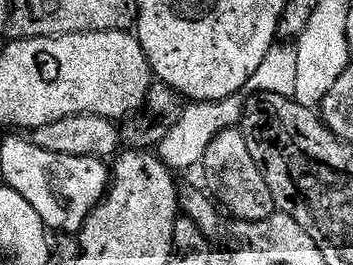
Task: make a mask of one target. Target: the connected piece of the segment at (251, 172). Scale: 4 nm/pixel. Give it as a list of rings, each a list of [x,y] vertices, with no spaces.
[[[233,127],[220,131],[212,139],[212,143],[209,143],[200,165],[202,169],[206,168],[206,177],[210,180],[209,192],[231,218],[240,221],[259,221],[268,219],[276,211],[272,191],[268,183],[264,183],[264,175],[260,175],[260,167],[256,167],[256,159],[252,159],[248,151],[248,143],[241,128]]]

